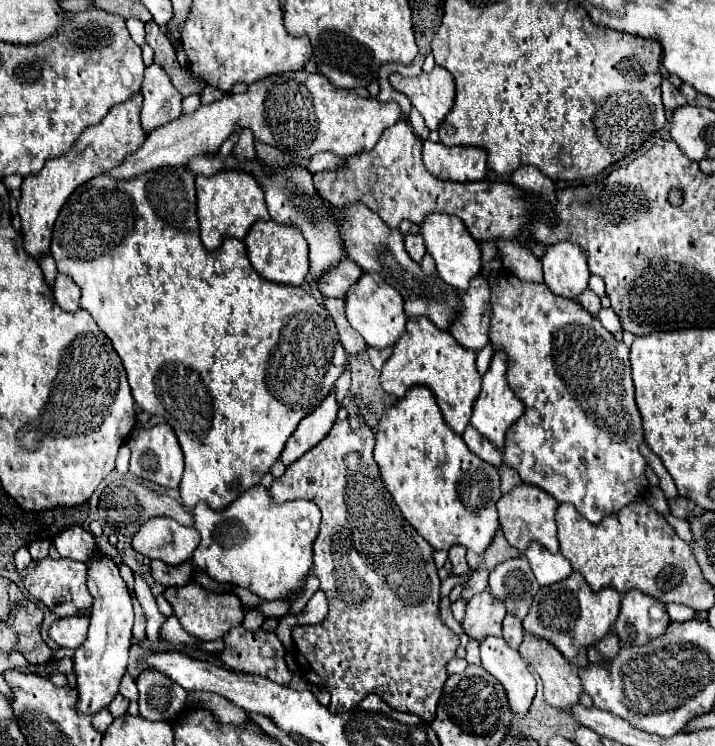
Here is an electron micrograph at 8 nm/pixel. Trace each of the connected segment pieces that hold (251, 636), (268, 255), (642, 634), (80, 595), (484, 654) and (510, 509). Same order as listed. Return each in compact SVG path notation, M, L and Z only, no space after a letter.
M236 626L234 630L230 630L224 638L224 648L222 652L218 652L218 660L220 664L224 664L226 668L234 670L234 672L250 672L250 674L260 674L266 676L278 684L288 686L292 680L292 672L288 670L286 662L284 662L284 646L278 640L278 636L274 632L268 632L264 628L260 630L246 630L244 626Z
M258 220L250 232L244 238L248 258L254 266L254 270L276 284L286 284L286 286L302 286L304 278L308 274L308 246L302 234L298 234L298 228L292 226L282 226L274 224L274 220Z
M640 590L622 596L622 608L614 622L614 632L624 646L644 646L662 636L670 624L666 606Z
M50 558L36 562L36 568L24 576L26 590L40 602L44 602L58 618L66 618L70 614L80 614L82 610L88 610L92 606L92 596L86 586L88 582L88 566L84 562L76 562L70 558Z
M486 636L480 642L480 658L484 670L502 682L510 710L516 716L524 716L534 700L536 680L528 672L528 664L522 660L520 652L510 648L504 638Z
M520 484L512 492L504 494L498 500L498 516L500 516L500 526L502 526L502 532L504 532L506 540L508 540L508 544L514 546L522 556L526 554L530 542L538 542L548 552L556 554L558 552L556 522L554 522L556 508L558 508L558 502L550 494L546 494L544 490L538 490L536 486Z

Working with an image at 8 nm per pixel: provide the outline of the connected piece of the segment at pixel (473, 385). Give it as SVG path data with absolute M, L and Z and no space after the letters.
M422 316L408 320L404 336L398 340L392 356L382 368L380 384L388 394L396 398L402 398L412 386L432 388L446 424L456 434L462 434L464 428L470 424L472 404L480 394L482 378L476 370L476 354L470 350L462 350L462 346L458 346L450 332L438 330L428 318Z

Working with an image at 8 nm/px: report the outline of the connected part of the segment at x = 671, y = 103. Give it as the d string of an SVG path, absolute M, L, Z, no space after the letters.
M668 80L662 82L662 100L664 100L664 106L668 112L674 112L676 108L686 104L686 98L682 96L682 92L678 88L674 88Z

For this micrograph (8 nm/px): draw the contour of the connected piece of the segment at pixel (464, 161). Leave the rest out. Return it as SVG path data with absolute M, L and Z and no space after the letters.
M424 142L422 160L426 170L452 182L478 182L486 176L486 152L472 146L448 148L440 142Z

